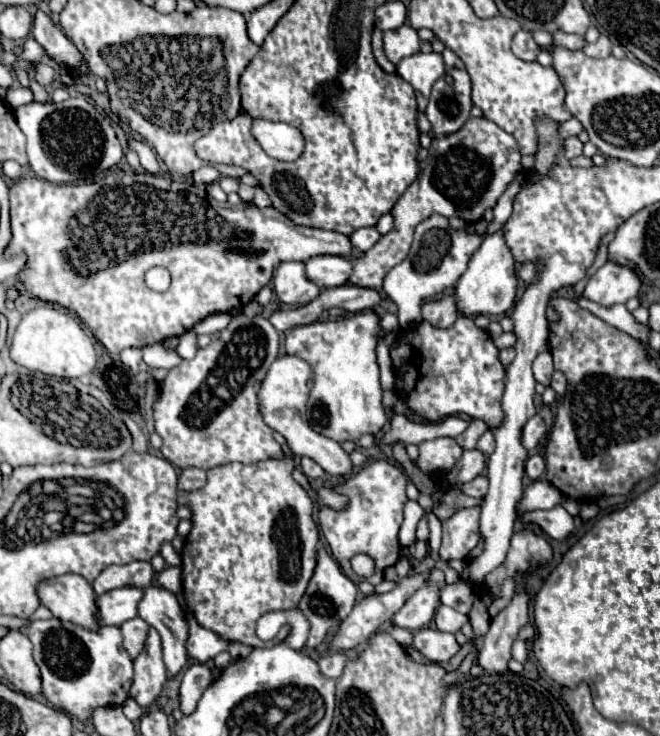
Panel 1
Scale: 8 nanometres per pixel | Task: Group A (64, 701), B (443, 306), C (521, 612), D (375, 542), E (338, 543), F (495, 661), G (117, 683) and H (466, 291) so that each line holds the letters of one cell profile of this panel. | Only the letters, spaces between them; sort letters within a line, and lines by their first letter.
A G
B
C F
D E
H

